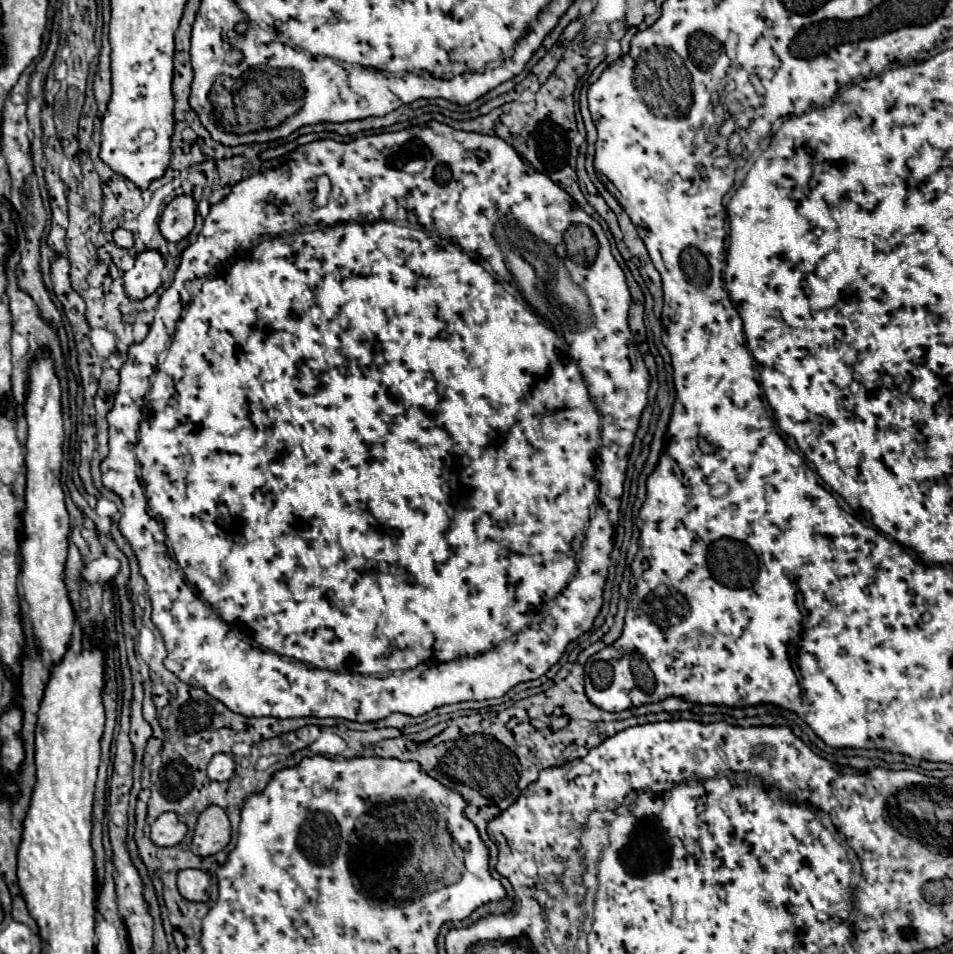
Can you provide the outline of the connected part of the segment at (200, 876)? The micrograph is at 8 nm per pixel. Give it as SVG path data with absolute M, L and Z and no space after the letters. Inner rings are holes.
M199 869L179 871L179 875L177 875L177 887L179 887L181 895L185 899L189 899L189 901L195 901L195 903L209 901L209 893L211 893L209 875L199 871Z

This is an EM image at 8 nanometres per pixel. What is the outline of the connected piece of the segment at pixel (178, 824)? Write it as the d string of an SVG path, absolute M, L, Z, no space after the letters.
M163 813L151 825L151 841L161 847L177 845L187 833L187 825L173 813Z

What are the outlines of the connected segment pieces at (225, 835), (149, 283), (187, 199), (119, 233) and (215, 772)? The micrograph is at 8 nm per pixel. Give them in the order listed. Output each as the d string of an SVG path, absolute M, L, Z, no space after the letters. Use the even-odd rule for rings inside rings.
M211 805L199 815L191 851L199 857L209 857L223 851L229 839L231 839L231 823L227 819L227 813L221 807Z
M141 251L135 257L133 269L123 275L125 291L131 299L143 299L151 295L161 285L161 273L165 269L165 259L159 251Z
M191 195L175 197L161 213L159 221L161 235L167 241L185 239L195 225L195 215L197 215L197 201Z
M115 229L115 231L113 231L113 241L115 241L119 247L131 249L131 247L133 247L133 233L131 233L131 231L125 231L125 229Z
M225 753L215 755L207 767L207 775L213 781L229 781L233 773L235 773L235 761L231 755L225 755Z

